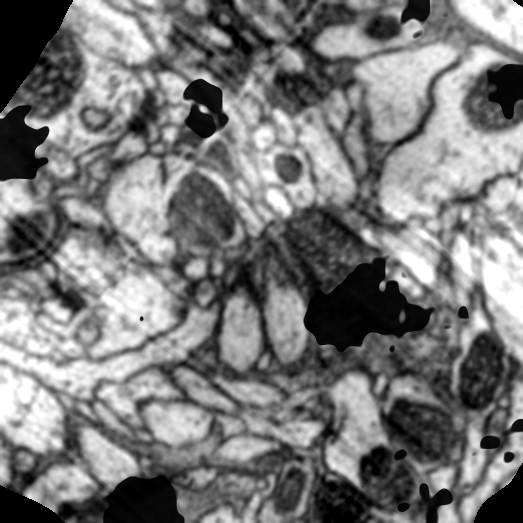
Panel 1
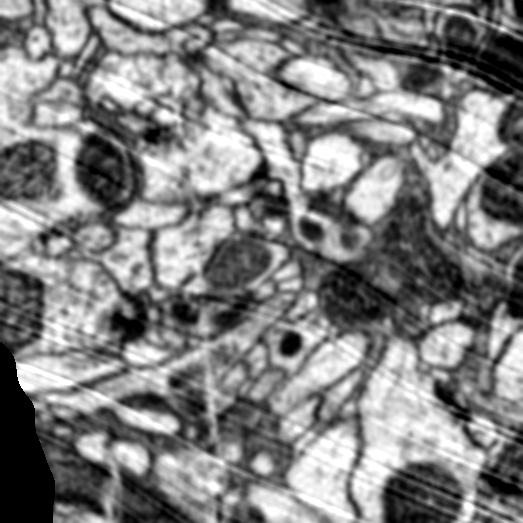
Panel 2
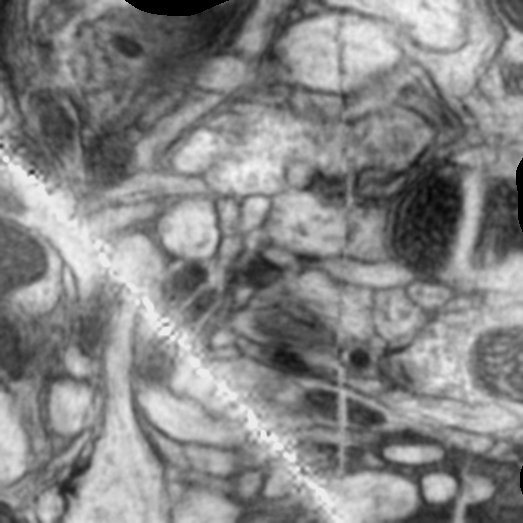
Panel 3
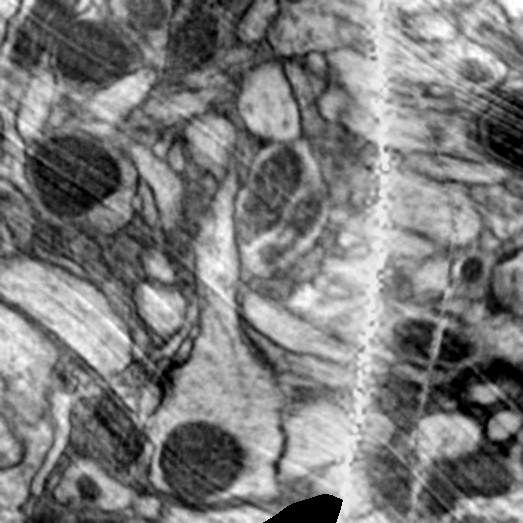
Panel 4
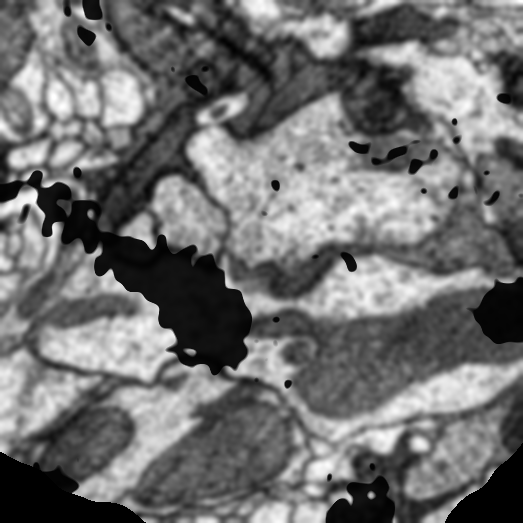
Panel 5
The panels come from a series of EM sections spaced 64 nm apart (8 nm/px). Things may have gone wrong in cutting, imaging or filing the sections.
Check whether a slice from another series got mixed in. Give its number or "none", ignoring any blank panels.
5

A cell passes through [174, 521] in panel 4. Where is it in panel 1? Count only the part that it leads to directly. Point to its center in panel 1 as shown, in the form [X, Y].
[515, 21]

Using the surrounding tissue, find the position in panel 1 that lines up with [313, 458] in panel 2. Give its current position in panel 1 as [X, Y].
[377, 93]

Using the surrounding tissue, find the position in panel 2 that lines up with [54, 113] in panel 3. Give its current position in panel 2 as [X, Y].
[456, 19]

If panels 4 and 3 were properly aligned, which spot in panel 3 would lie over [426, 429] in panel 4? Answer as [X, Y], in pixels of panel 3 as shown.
[351, 488]

